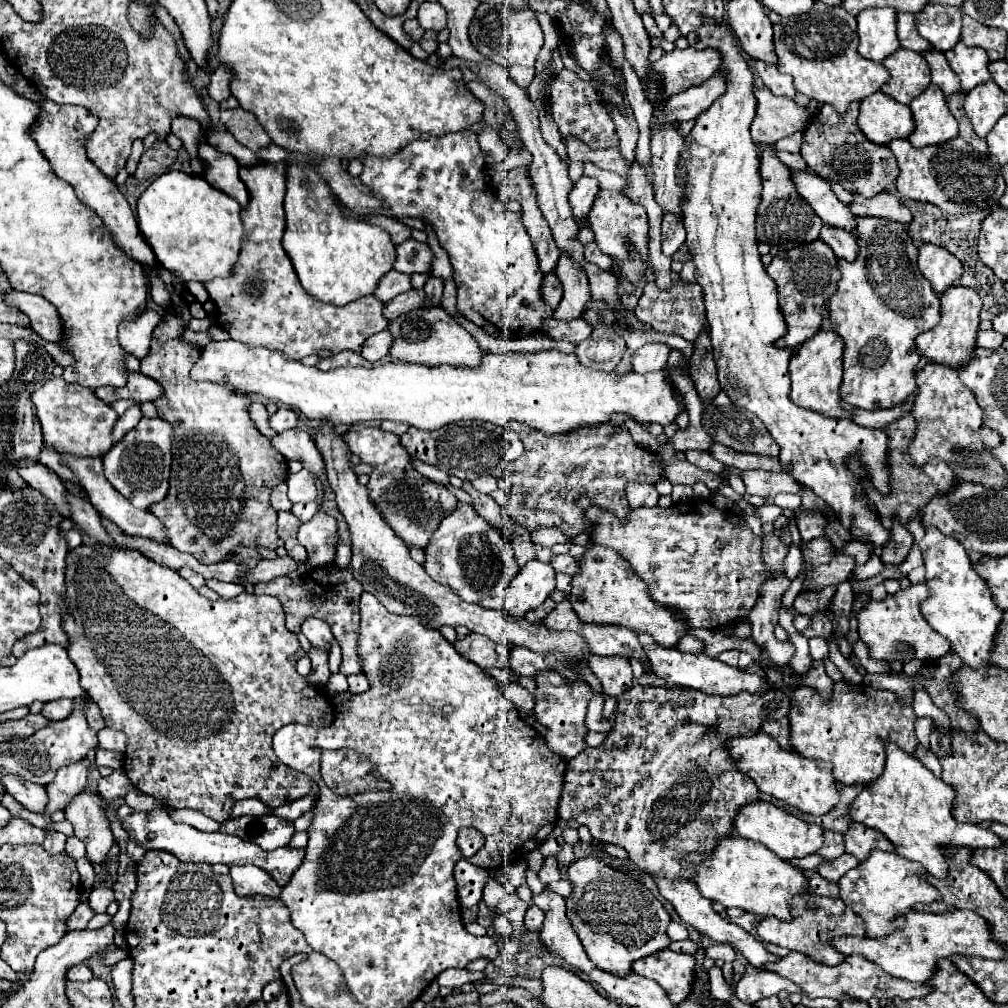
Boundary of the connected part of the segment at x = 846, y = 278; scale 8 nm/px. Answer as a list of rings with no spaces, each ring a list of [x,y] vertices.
[[[857,216],[853,236],[859,240],[859,256],[853,262],[837,260],[841,280],[837,282],[837,292],[827,302],[829,320],[825,330],[837,332],[845,342],[841,398],[863,410],[893,408],[917,386],[915,366],[921,356],[915,352],[915,338],[939,324],[939,298],[933,294],[929,280],[917,268],[917,246],[913,244],[907,226],[899,226],[895,220]]]

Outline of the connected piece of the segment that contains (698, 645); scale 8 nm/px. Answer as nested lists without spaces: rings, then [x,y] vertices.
[[[687,636],[687,638],[679,644],[679,648],[681,648],[683,652],[699,652],[699,654],[703,654],[705,644],[703,644],[697,636]]]

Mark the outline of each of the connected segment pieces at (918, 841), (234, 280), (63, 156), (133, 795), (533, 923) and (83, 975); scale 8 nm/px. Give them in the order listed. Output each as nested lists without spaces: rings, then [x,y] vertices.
[[[887,744],[887,764],[879,780],[867,784],[867,788],[851,804],[851,818],[869,828],[883,832],[893,844],[895,852],[907,860],[921,862],[927,872],[939,880],[947,878],[949,864],[941,850],[967,846],[975,848],[997,848],[1003,842],[995,832],[961,824],[953,818],[953,800],[955,792],[941,778],[935,778],[915,756],[909,756],[895,744]]]
[[[269,144],[257,156],[261,160],[259,164],[241,168],[239,172],[249,190],[249,204],[241,210],[245,228],[243,240],[257,244],[251,248],[247,260],[235,264],[235,270],[229,278],[215,278],[203,284],[217,308],[215,322],[239,342],[281,350],[293,360],[301,360],[313,352],[319,352],[321,348],[331,350],[333,354],[341,350],[361,352],[363,342],[369,336],[385,330],[389,324],[389,320],[383,316],[383,302],[373,296],[363,296],[339,308],[333,304],[317,302],[301,288],[291,260],[281,246],[285,232],[283,198],[287,152],[277,144]]]
[[[19,76],[17,84],[13,86],[15,92],[19,92],[21,96],[37,102],[41,106],[41,116],[39,122],[35,124],[35,128],[31,130],[31,136],[35,138],[39,150],[45,154],[45,158],[51,162],[53,172],[69,182],[77,194],[77,198],[89,206],[101,220],[103,224],[111,230],[111,240],[113,244],[125,252],[131,260],[143,264],[143,266],[155,266],[157,258],[151,250],[151,246],[143,240],[143,236],[137,230],[137,220],[135,214],[131,210],[131,206],[127,204],[125,196],[119,192],[119,188],[115,186],[115,182],[107,176],[103,176],[103,172],[99,172],[97,166],[93,166],[93,162],[87,158],[85,148],[83,148],[83,140],[93,132],[93,128],[97,126],[97,116],[93,116],[89,110],[79,108],[79,106],[59,106],[53,104],[51,100],[43,100],[41,94],[35,90],[35,86],[31,86],[23,76]]]
[[[133,788],[127,796],[125,796],[125,802],[133,808],[133,810],[155,810],[155,808],[163,808],[163,810],[167,810],[167,812],[171,812],[171,808],[167,808],[167,806],[163,806],[161,804],[161,800],[155,800],[153,796],[147,796],[147,794],[143,794],[143,792],[139,792],[137,788]]]
[[[529,906],[527,914],[525,914],[525,928],[531,932],[539,932],[543,926],[543,920],[545,920],[545,912],[537,906]]]
[[[77,964],[73,968],[69,968],[67,972],[67,980],[77,980],[77,982],[87,982],[93,978],[93,972],[91,968],[87,968],[85,964]]]

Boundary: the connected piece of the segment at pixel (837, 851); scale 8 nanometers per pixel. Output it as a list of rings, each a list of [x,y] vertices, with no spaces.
[[[827,830],[827,832],[825,832],[825,844],[823,844],[823,848],[819,850],[819,854],[821,854],[825,860],[835,860],[835,858],[839,858],[841,854],[845,854],[843,834]]]

